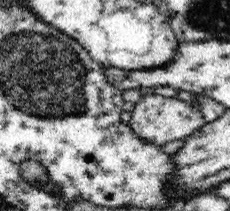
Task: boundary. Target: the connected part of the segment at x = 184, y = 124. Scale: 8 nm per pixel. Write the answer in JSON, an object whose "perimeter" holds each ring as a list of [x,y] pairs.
{"perimeter":[[[145,91],[142,98],[135,102],[128,126],[150,144],[162,146],[169,141],[177,141],[189,137],[193,131],[203,127],[204,120],[199,102],[187,102],[174,97],[164,97],[160,91]]]}

